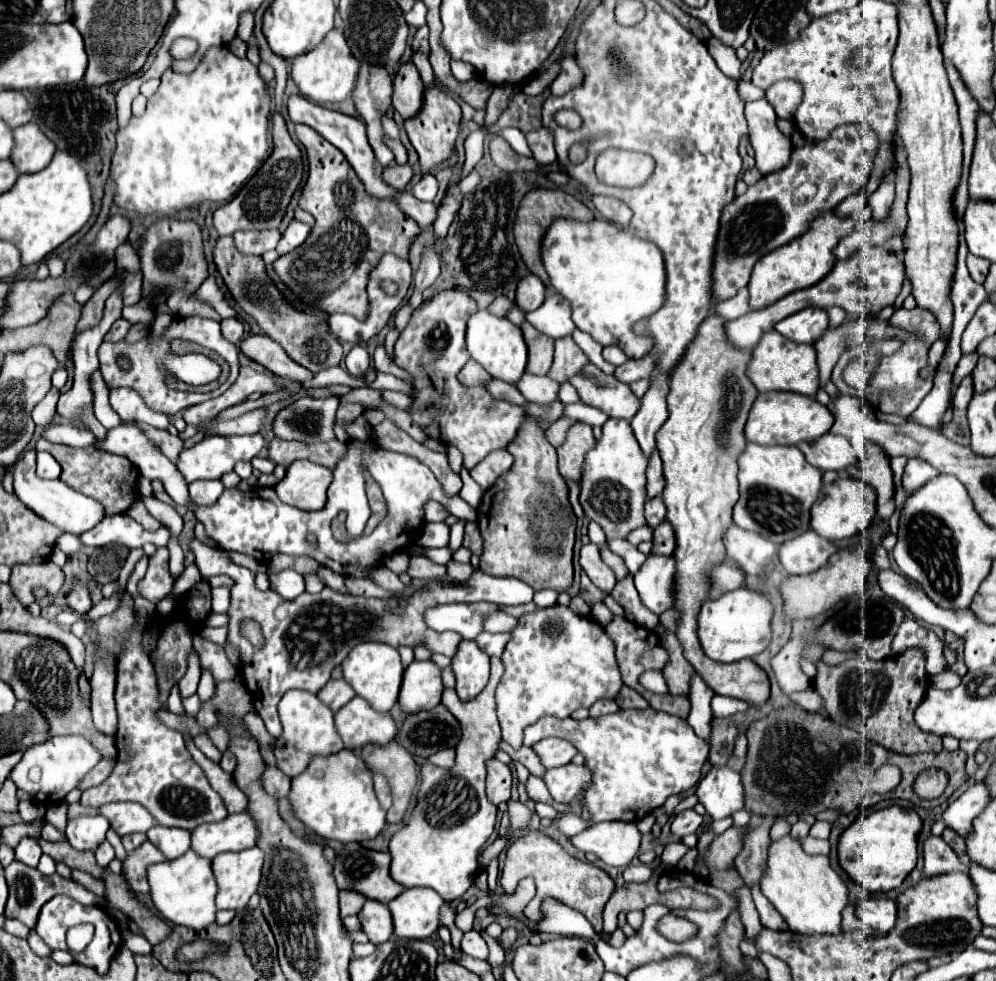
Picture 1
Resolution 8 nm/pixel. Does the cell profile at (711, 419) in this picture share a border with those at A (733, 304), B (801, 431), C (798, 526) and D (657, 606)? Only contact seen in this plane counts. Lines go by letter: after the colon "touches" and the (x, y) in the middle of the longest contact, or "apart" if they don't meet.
A: touches (719, 316)
B: touches (751, 407)
C: touches (738, 482)
D: touches (674, 580)

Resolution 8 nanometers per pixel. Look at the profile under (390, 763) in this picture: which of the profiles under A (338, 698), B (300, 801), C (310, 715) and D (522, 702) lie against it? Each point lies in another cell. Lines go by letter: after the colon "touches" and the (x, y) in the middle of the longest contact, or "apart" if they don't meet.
A: apart
B: touches (365, 763)
C: apart
D: apart

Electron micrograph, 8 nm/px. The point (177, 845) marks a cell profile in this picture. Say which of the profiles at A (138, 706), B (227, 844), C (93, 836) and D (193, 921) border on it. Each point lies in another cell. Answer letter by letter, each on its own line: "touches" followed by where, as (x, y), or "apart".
A: touches (174, 826)
B: touches (190, 839)
C: apart
D: touches (178, 856)

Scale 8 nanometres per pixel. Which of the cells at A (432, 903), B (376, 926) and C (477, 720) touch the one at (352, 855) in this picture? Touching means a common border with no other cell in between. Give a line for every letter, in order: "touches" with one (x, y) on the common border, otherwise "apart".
A: touches (396, 896)
B: touches (377, 900)
C: touches (390, 872)

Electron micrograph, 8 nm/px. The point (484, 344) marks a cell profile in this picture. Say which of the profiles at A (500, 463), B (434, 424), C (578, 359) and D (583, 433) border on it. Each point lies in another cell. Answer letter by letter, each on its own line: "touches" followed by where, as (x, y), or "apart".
A: apart
B: touches (465, 334)
C: apart
D: apart

